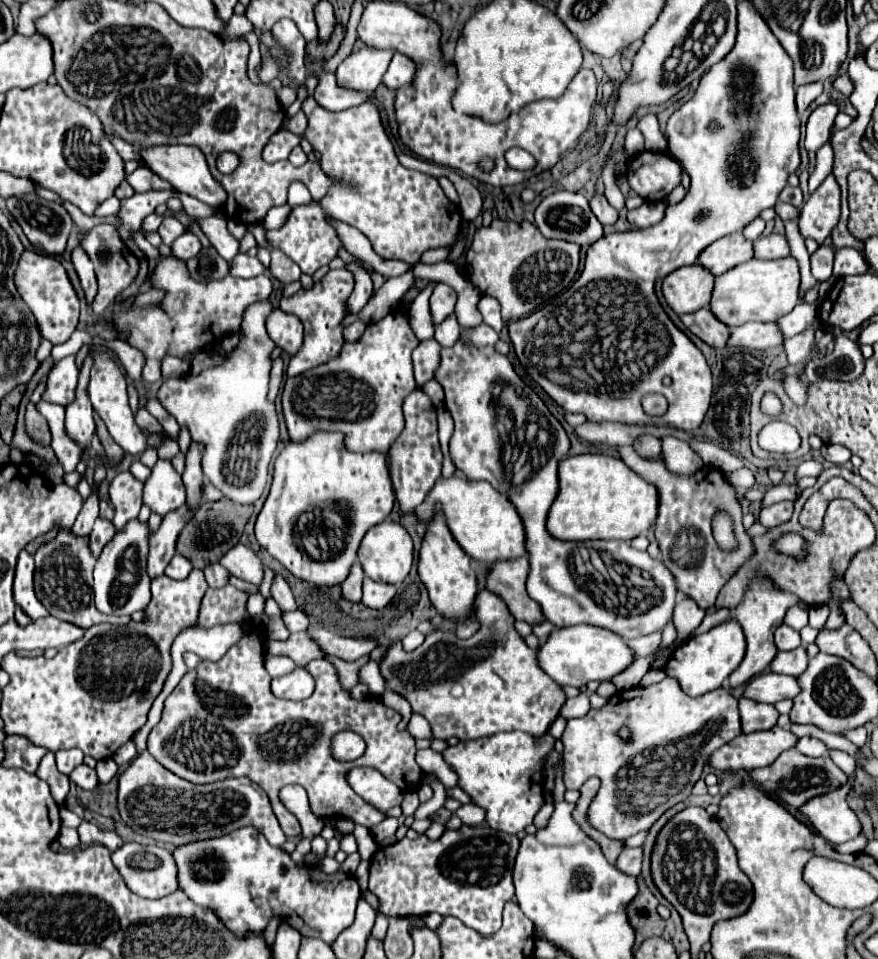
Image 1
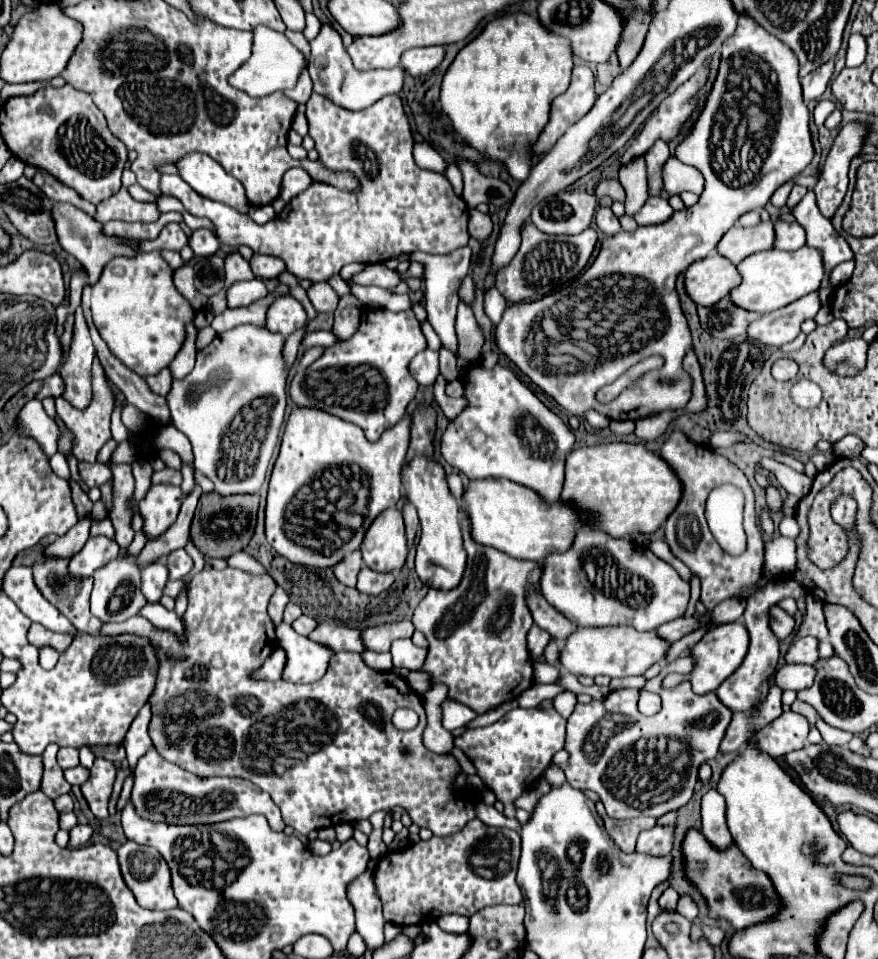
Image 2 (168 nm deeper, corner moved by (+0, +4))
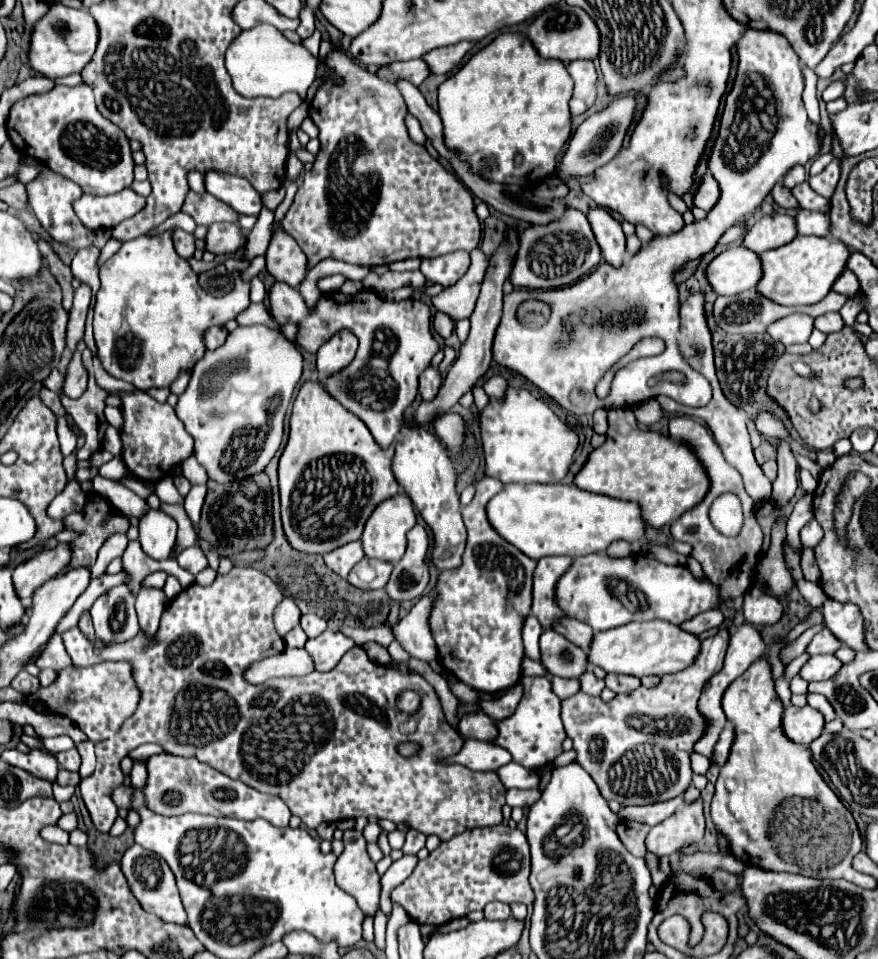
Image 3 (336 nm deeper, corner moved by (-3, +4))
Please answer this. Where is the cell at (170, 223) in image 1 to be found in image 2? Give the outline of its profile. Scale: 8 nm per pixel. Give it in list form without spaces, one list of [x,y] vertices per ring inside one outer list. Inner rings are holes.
[[[169,222],[165,224],[165,228],[161,230],[161,234],[151,240],[151,242],[140,241],[138,250],[140,252],[151,252],[153,250],[181,250],[187,244],[187,234],[183,232],[183,228],[177,222]]]

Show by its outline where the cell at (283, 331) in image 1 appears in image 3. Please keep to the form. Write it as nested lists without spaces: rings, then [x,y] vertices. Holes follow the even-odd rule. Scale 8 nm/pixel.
[[[274,282],[270,286],[268,298],[270,298],[270,314],[278,324],[286,322],[298,324],[308,314],[308,306],[298,288],[292,288],[284,282]]]

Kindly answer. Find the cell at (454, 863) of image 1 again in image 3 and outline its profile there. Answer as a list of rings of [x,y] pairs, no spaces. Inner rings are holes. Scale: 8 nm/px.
[[[498,824],[490,828],[474,828],[468,832],[462,832],[460,836],[454,836],[448,842],[440,842],[440,846],[430,852],[428,858],[420,860],[414,868],[414,872],[394,888],[392,900],[400,902],[410,918],[418,924],[432,924],[432,926],[442,926],[454,918],[468,916],[474,910],[482,910],[488,902],[524,902],[532,904],[534,902],[534,892],[532,886],[528,884],[530,876],[530,846],[526,836],[512,826]]]

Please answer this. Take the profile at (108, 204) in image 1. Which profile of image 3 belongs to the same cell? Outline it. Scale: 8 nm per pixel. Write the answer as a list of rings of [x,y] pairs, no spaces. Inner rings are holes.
[[[124,188],[122,192],[110,196],[88,196],[82,194],[80,200],[72,202],[76,216],[88,230],[98,228],[114,228],[126,218],[132,218],[136,212],[144,208],[144,198],[138,196],[134,190]]]

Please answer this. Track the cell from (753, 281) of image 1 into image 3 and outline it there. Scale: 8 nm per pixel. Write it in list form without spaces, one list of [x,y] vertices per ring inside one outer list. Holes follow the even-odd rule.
[[[796,236],[792,242],[760,254],[764,276],[758,282],[758,292],[784,306],[816,304],[844,272],[848,256],[850,248],[844,242],[820,236]]]

